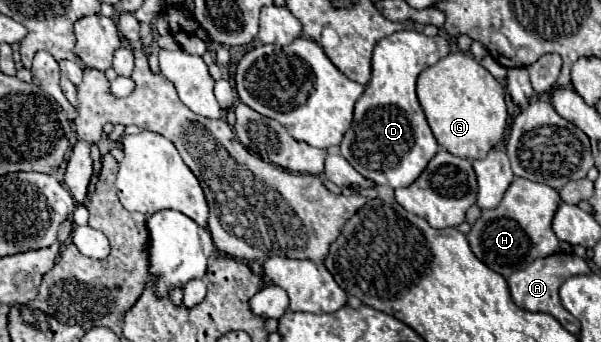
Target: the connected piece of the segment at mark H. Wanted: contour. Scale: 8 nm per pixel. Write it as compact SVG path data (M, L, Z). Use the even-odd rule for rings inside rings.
M514 178L508 186L502 204L496 210L482 210L482 216L472 226L468 242L472 252L490 270L508 278L514 270L526 268L536 258L546 258L560 250L560 242L552 232L552 218L560 206L560 194L538 182Z

